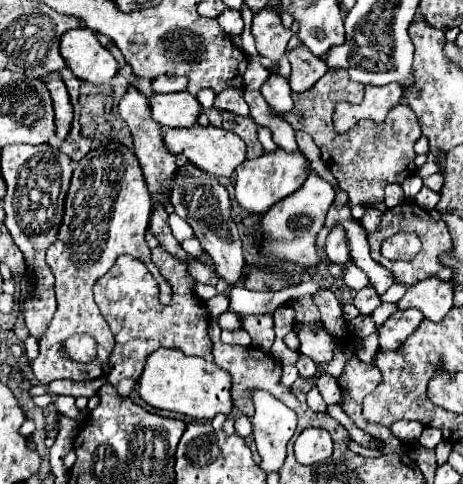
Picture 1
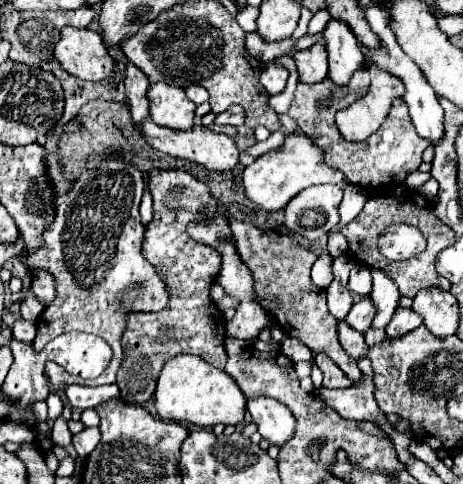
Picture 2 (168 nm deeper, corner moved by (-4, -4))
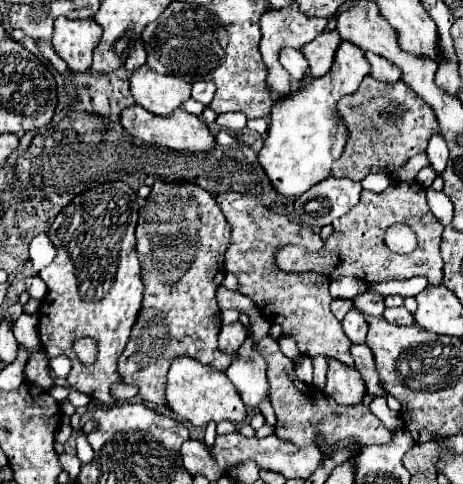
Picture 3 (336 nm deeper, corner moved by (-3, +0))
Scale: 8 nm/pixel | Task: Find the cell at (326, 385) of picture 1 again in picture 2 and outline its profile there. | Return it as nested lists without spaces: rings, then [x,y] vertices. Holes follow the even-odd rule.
[[[315,354],[315,362],[323,372],[323,386],[325,388],[349,388],[351,380],[345,378],[341,368],[335,366],[335,362],[327,354]]]

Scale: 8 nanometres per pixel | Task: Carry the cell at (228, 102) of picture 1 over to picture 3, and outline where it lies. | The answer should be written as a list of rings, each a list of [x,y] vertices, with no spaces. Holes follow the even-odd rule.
[[[230,112],[230,114],[220,114],[218,120],[216,120],[216,124],[218,124],[220,128],[224,128],[224,130],[238,132],[238,130],[242,130],[242,128],[246,126],[246,120],[248,120],[248,118],[246,118],[242,112]]]

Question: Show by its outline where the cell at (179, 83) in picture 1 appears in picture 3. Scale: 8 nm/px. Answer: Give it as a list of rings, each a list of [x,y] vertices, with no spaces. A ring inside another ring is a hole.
[[[200,80],[200,82],[194,82],[192,84],[192,98],[202,102],[204,106],[208,106],[214,98],[214,92],[216,92],[216,86],[214,82],[208,82],[208,80]]]

